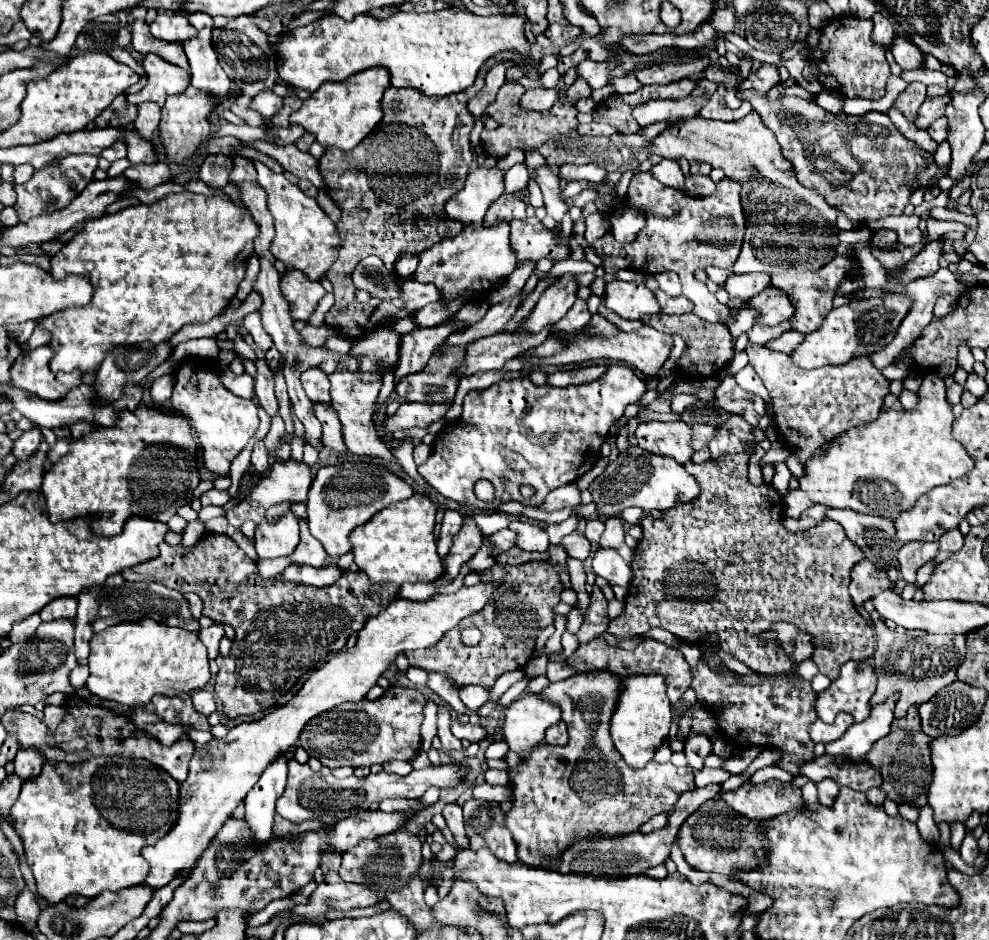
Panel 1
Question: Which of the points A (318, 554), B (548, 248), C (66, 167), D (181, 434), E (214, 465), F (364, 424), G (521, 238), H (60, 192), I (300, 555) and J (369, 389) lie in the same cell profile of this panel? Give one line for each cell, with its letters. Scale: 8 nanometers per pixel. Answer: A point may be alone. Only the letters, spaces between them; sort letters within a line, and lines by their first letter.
A I
B G
C H
D
E
F J

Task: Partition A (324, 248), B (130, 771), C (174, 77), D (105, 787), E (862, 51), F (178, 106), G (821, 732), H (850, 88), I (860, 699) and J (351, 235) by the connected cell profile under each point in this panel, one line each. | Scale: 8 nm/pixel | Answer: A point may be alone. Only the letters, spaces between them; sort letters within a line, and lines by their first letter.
A
B D
C
E H
F
G
I
J

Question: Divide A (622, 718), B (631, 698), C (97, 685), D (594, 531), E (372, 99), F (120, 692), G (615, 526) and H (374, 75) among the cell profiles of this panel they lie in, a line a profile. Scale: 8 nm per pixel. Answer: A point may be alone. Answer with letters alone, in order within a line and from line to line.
A B
C F
D
E H
G

